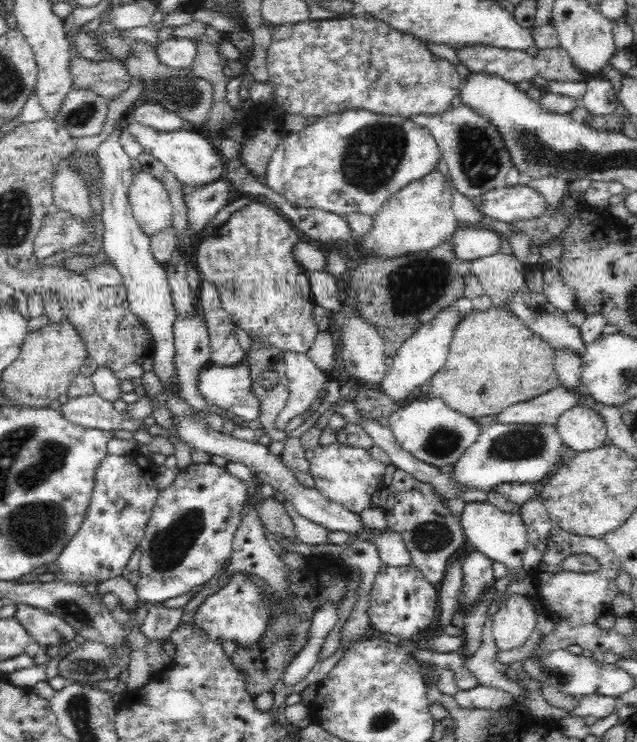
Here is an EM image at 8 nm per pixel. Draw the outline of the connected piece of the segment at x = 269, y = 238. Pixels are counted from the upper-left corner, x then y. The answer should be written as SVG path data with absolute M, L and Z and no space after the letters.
M252 202L248 207L239 209L223 225L211 227L205 233L196 254L196 266L201 279L216 284L224 309L249 335L262 337L282 352L294 350L306 353L319 331L310 316L315 302L310 296L308 274L296 264L290 253L294 242L302 240L303 237L282 217L277 210L262 203Z

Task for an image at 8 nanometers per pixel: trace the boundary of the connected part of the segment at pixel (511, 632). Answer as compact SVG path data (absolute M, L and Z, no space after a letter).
M515 595L498 606L499 610L493 616L492 630L498 652L522 647L536 632L536 612L528 599Z

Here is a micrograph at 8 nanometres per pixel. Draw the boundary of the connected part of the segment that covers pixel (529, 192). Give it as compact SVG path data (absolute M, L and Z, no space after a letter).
M524 180L513 188L502 187L482 194L474 202L482 214L507 223L540 218L547 206L546 198Z

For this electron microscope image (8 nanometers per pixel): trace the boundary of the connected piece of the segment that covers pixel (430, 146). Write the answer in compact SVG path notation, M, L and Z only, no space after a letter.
M348 110L317 119L300 132L286 133L281 138L268 164L264 184L287 201L304 208L321 208L340 216L358 213L374 218L380 208L408 184L436 170L440 150L430 129L397 115L373 114L368 110Z

